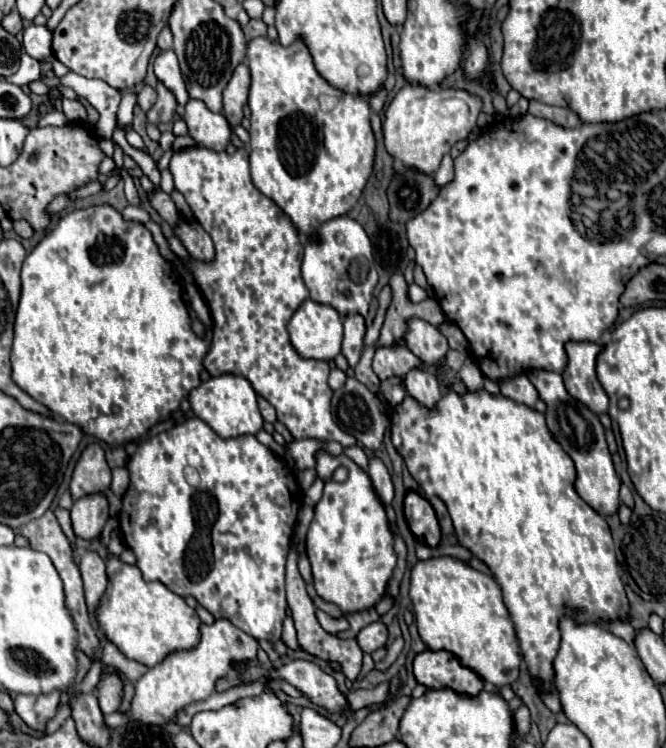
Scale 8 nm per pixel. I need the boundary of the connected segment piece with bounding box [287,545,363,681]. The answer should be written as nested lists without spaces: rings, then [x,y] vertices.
[[[291,545],[291,553],[289,553],[289,559],[287,559],[287,601],[289,601],[289,609],[291,609],[291,615],[293,615],[293,621],[295,621],[295,629],[297,629],[297,641],[299,641],[299,647],[303,651],[307,651],[309,655],[317,657],[317,659],[323,659],[323,661],[333,661],[341,667],[341,673],[355,681],[361,673],[361,659],[363,659],[363,653],[359,649],[359,645],[355,643],[355,639],[339,639],[337,635],[331,635],[327,633],[317,617],[315,617],[315,605],[313,601],[309,599],[307,591],[305,591],[305,581],[301,579],[299,571],[297,571],[297,555],[295,555],[295,547]]]

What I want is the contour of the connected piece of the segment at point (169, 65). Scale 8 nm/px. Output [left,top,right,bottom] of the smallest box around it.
[155,51,189,105]

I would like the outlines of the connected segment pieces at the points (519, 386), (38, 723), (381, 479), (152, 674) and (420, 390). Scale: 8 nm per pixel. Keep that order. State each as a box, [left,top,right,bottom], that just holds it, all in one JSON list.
[[499,375,539,407],[15,689,61,731],[369,457,395,503],[105,619,259,727],[405,369,441,409]]

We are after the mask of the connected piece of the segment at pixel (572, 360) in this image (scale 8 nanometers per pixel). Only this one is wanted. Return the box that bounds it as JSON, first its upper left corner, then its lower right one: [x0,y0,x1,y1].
[563,341,609,415]

